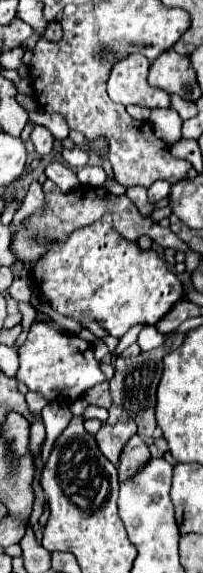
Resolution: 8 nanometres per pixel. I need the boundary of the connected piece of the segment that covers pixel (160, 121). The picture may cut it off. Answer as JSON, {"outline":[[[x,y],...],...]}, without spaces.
{"outline":[[[157,109],[151,111],[151,119],[149,119],[151,127],[155,129],[157,137],[161,141],[165,141],[167,145],[173,145],[177,141],[181,141],[181,125],[183,119],[179,117],[179,113],[175,109]]]}

